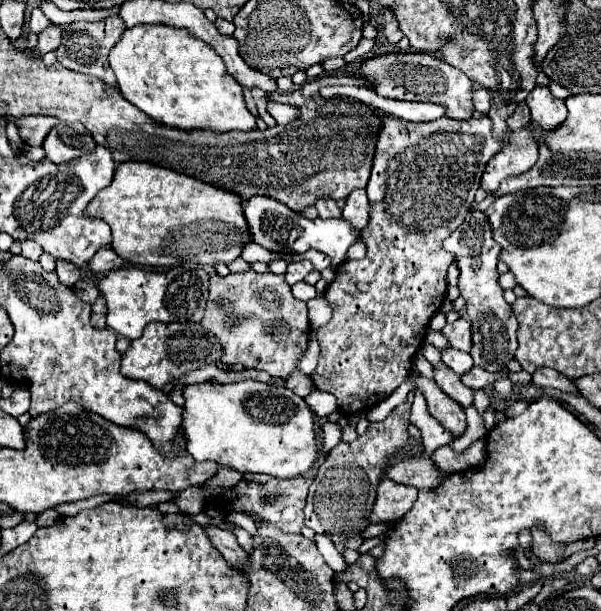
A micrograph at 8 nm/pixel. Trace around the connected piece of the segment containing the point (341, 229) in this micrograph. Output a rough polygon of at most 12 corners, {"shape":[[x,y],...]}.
{"shape":[[270,196],[244,202],[252,242],[316,248],[344,260],[362,232],[350,220],[308,220]]}

